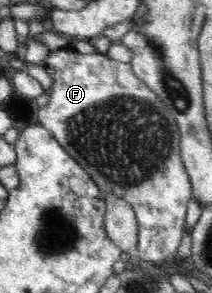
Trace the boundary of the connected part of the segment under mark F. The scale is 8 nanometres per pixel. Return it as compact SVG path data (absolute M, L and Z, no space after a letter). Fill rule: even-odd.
M58 49L51 51L46 59L39 64L46 69L46 74L52 79L50 87L46 87L49 102L38 110L39 123L44 126L54 136L59 144L88 172L88 175L95 181L95 184L101 191L107 191L127 203L133 208L138 222L138 247L136 247L137 261L154 261L161 263L174 257L178 251L182 237L184 237L184 221L186 221L187 205L192 199L192 182L190 176L184 167L184 162L180 157L180 130L176 125L176 120L169 110L169 104L163 102L158 94L154 93L148 85L144 84L140 78L135 75L132 67L128 63L112 61L107 54L82 54L75 49Z

